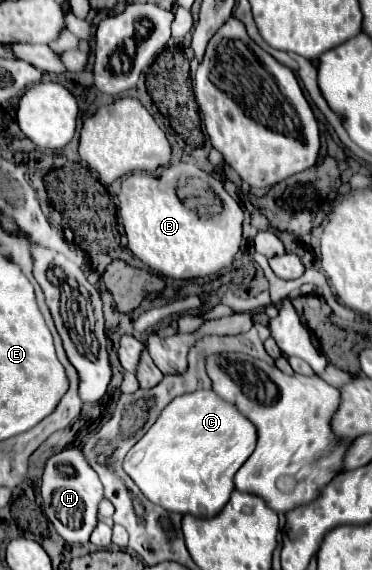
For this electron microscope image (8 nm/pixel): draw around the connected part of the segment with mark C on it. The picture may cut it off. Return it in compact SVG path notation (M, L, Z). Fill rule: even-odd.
M213 390L183 394L169 402L149 432L129 450L123 468L141 492L165 510L215 516L235 490L233 478L257 444L255 426Z

